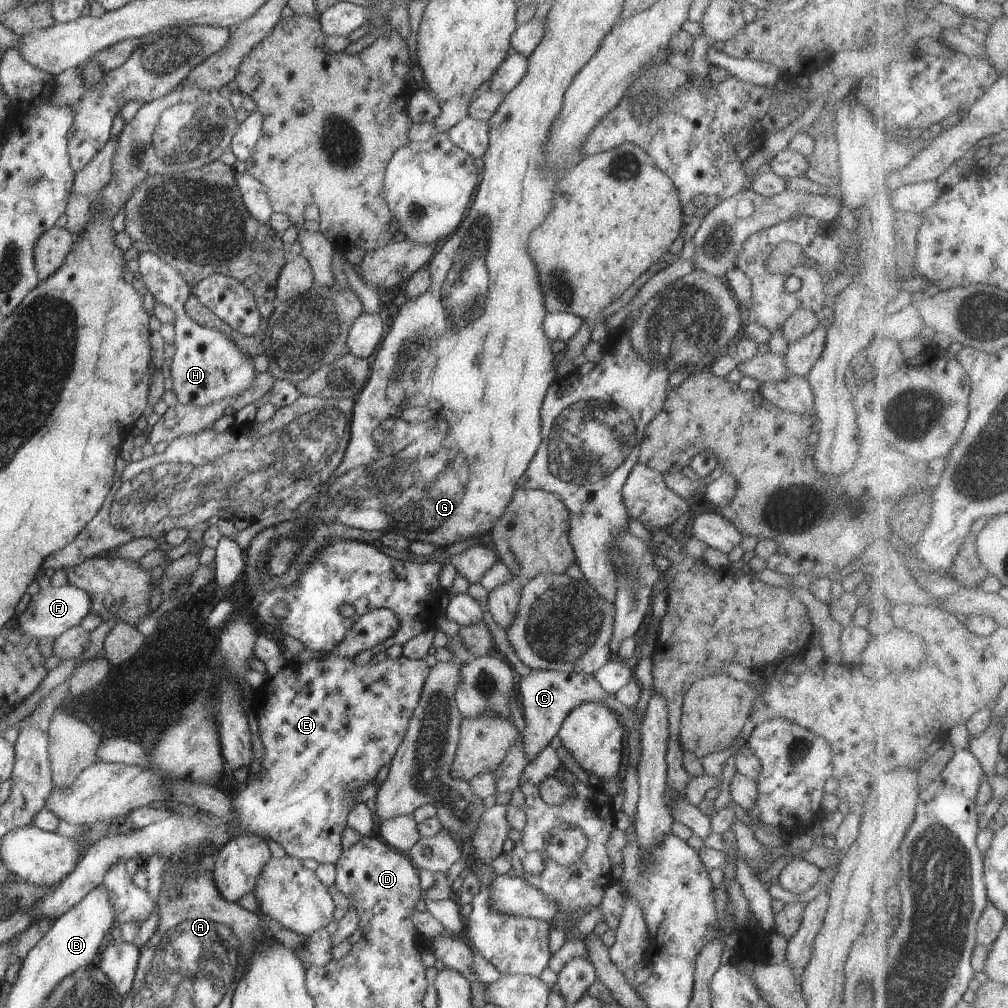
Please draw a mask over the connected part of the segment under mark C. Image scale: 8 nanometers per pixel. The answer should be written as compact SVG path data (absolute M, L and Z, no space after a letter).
M533 669L526 678L521 678L518 685L518 696L522 704L522 715L525 720L524 731L521 732L523 753L529 761L533 761L543 748L546 748L552 738L556 738L564 719L571 710L580 706L583 702L603 703L612 712L615 712L621 725L628 730L628 754L629 768L636 771L641 757L640 729L637 729L637 720L633 709L628 708L613 694L608 694L594 675L581 675L574 673L562 673L560 671L543 671Z

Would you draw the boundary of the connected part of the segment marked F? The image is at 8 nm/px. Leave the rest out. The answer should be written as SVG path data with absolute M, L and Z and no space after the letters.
M68 583L63 586L50 585L31 596L26 610L17 616L17 629L21 635L37 641L43 638L55 639L65 630L79 625L80 621L90 613L90 607L91 596L86 591Z

